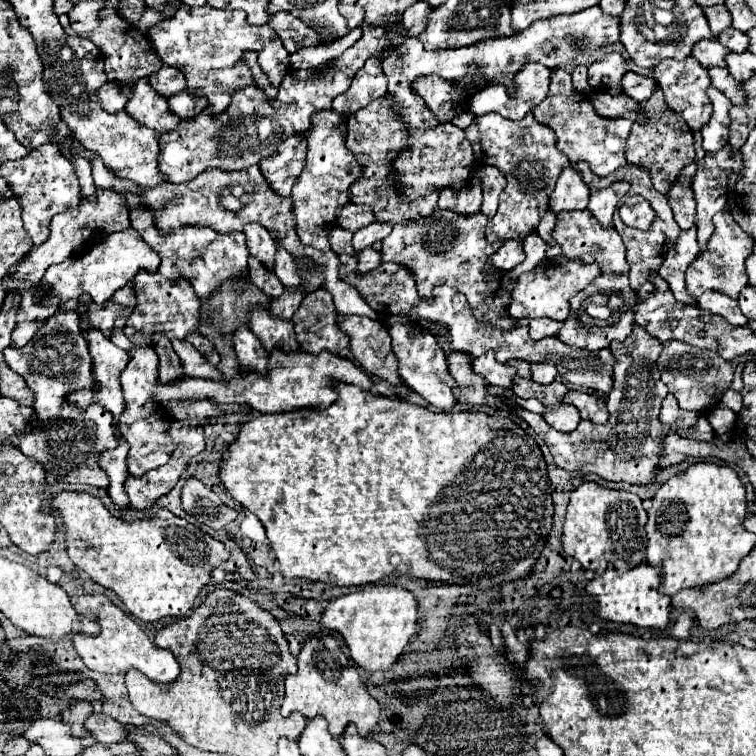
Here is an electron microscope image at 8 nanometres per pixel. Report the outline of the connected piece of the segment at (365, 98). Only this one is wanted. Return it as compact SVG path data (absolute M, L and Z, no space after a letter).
M369 58L357 71L351 81L351 87L333 99L333 111L339 115L353 115L361 107L369 105L373 99L387 93L387 77L383 75L381 59Z

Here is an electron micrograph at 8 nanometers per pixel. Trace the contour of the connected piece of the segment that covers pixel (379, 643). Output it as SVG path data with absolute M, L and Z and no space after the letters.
M385 583L333 599L323 617L321 629L339 631L349 647L349 655L367 671L387 669L401 655L407 641L417 633L417 599L401 585Z

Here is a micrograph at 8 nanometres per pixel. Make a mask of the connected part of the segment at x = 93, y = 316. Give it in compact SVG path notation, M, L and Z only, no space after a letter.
M107 303L107 305L89 305L89 317L87 321L97 327L99 331L103 331L105 335L111 335L111 329L113 329L113 321L117 317L117 313L121 311L121 305L117 303Z

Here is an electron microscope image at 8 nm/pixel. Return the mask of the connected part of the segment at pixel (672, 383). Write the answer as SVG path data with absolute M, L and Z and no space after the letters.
M677 339L663 343L663 351L657 359L661 381L669 387L669 393L675 395L681 409L689 409L689 411L701 411L717 406L723 393L731 387L737 366L736 360L727 362L715 351L703 351Z

